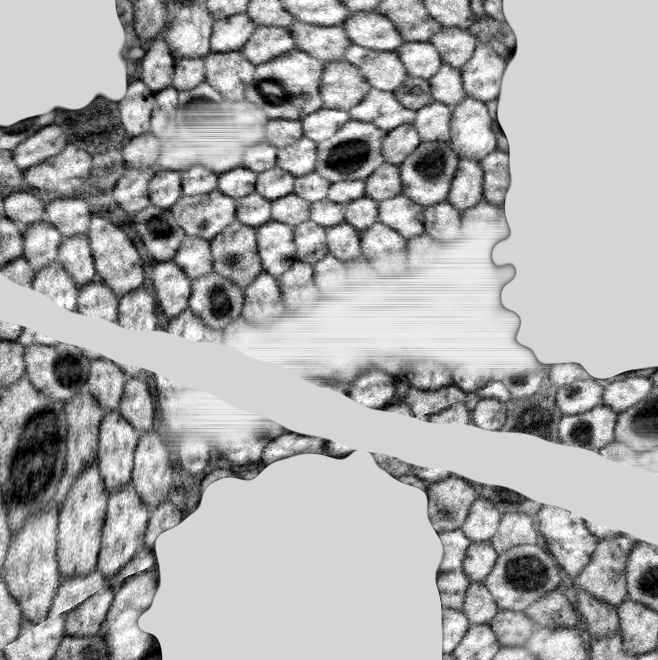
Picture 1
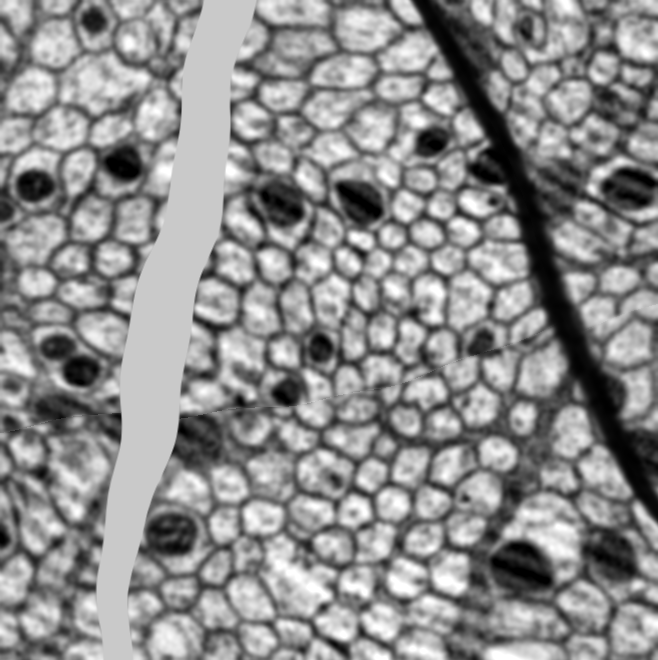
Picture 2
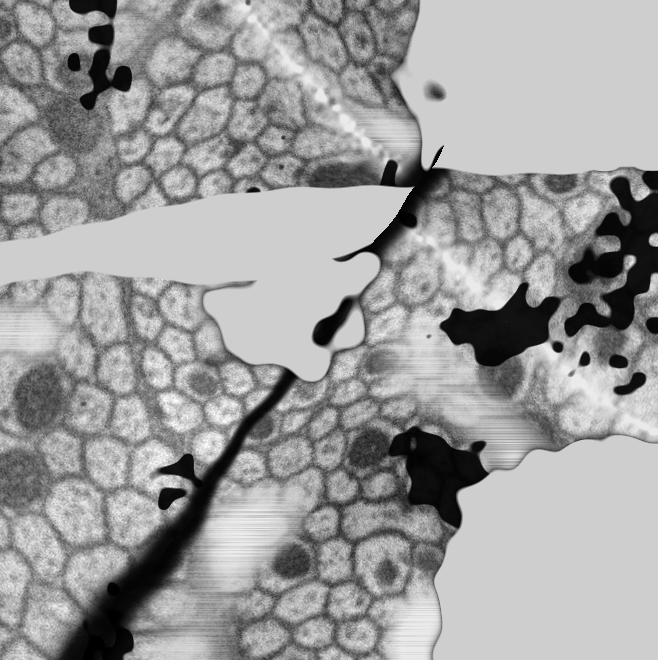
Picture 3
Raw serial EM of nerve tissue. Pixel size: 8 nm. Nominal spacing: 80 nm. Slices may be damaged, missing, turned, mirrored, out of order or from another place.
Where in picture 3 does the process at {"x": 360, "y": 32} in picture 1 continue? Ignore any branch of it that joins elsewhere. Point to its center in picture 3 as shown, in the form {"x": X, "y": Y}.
{"x": 357, "y": 83}

